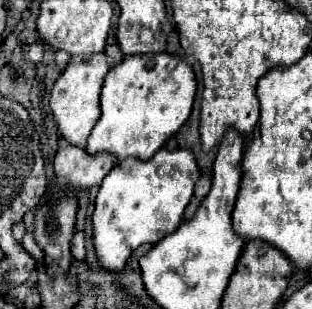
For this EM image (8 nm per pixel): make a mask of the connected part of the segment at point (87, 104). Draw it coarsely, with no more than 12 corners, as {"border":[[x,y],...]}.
{"border":[[106,54],[72,58],[50,94],[60,136],[86,146]]}

